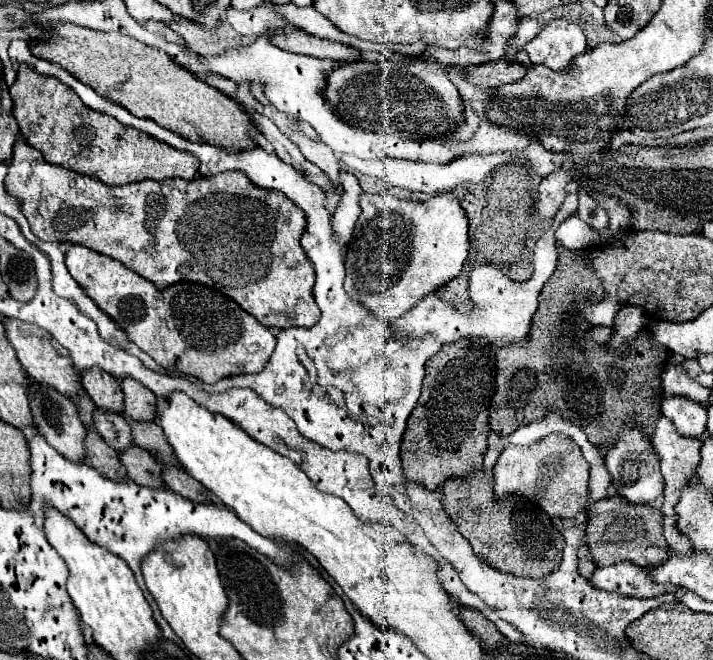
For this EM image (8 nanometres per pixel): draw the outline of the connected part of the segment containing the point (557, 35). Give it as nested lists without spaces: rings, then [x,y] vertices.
[[[550,20],[542,32],[526,44],[532,64],[544,64],[554,70],[568,68],[570,60],[584,54],[586,48],[584,32],[568,20]]]

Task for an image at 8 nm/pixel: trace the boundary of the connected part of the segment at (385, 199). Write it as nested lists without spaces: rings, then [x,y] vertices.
[[[452,192],[428,202],[398,200],[388,194],[362,194],[362,214],[348,240],[344,288],[378,320],[394,320],[426,294],[454,280],[468,258],[468,218]]]

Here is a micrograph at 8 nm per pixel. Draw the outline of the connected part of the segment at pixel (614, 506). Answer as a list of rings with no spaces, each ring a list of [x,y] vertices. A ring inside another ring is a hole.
[[[612,496],[588,506],[586,540],[596,566],[632,562],[640,568],[656,568],[670,558],[670,548],[662,534],[662,512],[652,506],[630,504],[622,496]]]

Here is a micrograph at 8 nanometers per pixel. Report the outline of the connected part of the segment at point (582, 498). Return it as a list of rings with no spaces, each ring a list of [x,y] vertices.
[[[550,434],[532,446],[508,444],[494,466],[494,494],[496,498],[520,496],[534,502],[548,516],[574,518],[586,504],[588,496],[588,462],[580,448],[560,434]]]

